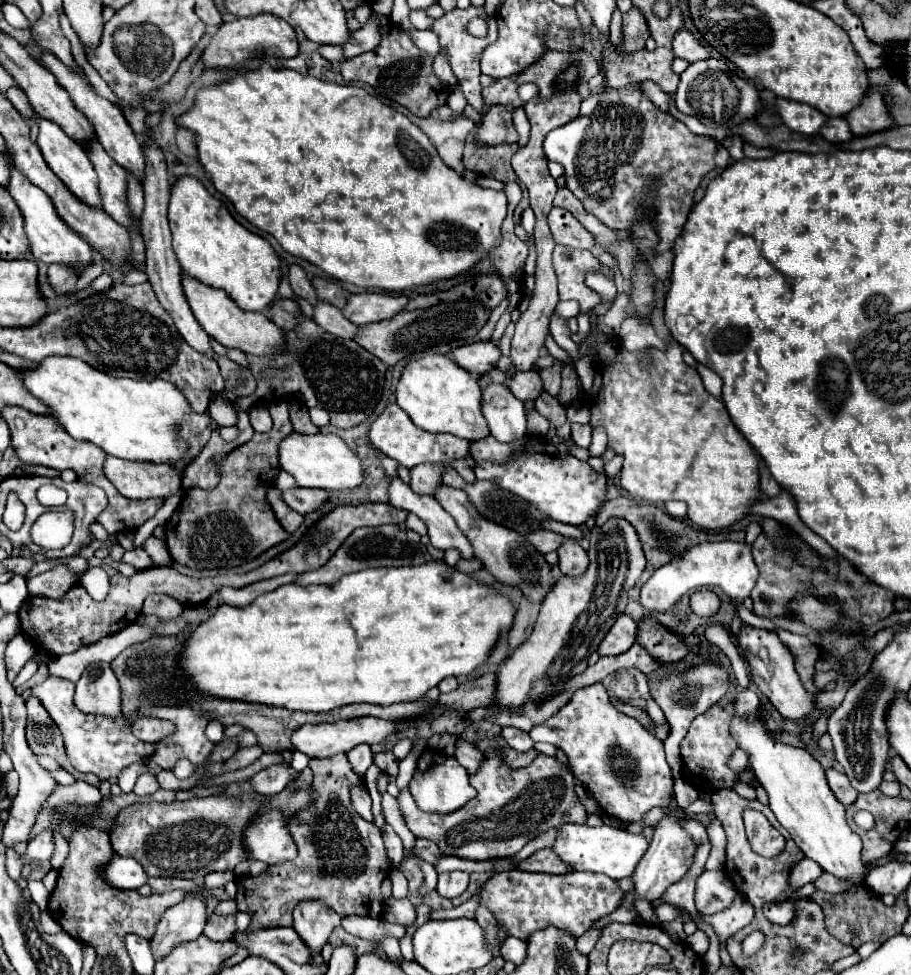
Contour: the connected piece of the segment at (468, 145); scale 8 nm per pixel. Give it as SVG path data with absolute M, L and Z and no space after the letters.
M473 137L465 141L463 153L463 167L465 171L487 175L493 179L515 179L511 169L511 157L517 151L517 145L491 145L491 147L477 147Z

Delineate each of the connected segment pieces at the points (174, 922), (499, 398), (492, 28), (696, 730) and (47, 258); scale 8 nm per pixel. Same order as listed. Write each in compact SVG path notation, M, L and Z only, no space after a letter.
M199 883L185 899L165 911L157 923L157 931L151 939L153 951L159 951L155 959L163 959L173 945L183 941L193 941L203 933L207 921L207 897L203 895L205 885Z
M489 383L481 389L481 413L491 427L491 435L501 443L525 437L525 405L505 385Z
M469 5L467 9L453 9L453 11L445 13L441 19L437 19L437 21L433 23L433 31L441 37L443 51L445 51L447 57L449 57L449 63L451 63L451 67L453 67L453 73L457 75L457 81L459 81L459 85L461 85L461 89L463 89L463 95L467 97L467 103L473 105L473 107L481 113L481 111L483 111L483 97L481 97L481 83L479 83L479 75L481 75L481 71L479 71L479 59L481 59L481 53L485 51L485 47L491 45L491 43L497 39L497 25L495 25L495 21L487 19L487 21L489 21L489 33L487 33L487 37L473 37L473 35L469 35L469 33L465 31L465 27L467 27L467 23L469 23L473 17L479 17L479 15L481 15L481 17L487 15L487 13L485 13L485 7Z
M723 697L713 707L709 707L705 713L693 719L685 739L681 741L681 759L683 759L683 777L701 788L702 791L714 791L715 789L733 789L736 782L743 783L740 774L735 773L729 767L729 757L737 749L737 741L731 735L731 719L735 717L733 701Z
M15 167L11 171L9 193L25 217L25 231L31 243L31 253L37 261L43 261L45 265L59 263L77 271L83 271L93 263L91 247L79 235L73 235L73 231L69 231L65 223L61 223L61 219L57 219L57 213L53 211L53 203L47 199L47 195L39 187L33 187L33 183L29 183L25 175L21 175L21 171L17 171Z

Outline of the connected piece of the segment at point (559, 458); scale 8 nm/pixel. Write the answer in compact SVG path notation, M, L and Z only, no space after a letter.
M533 449L515 455L513 461L505 465L497 463L479 463L475 467L477 479L487 479L505 487L505 491L513 491L513 495L521 495L529 499L539 511L545 511L555 521L569 523L569 525L583 525L589 517L595 517L603 503L607 501L607 475L595 471L589 463L575 459L573 455L543 455Z

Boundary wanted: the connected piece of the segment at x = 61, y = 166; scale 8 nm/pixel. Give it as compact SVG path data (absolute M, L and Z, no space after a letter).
M37 117L37 123L39 123L39 139L37 139L37 145L41 147L41 153L49 165L49 169L65 183L65 187L79 199L83 201L85 205L89 207L95 207L95 209L103 209L101 205L101 197L99 197L99 187L97 187L97 173L93 169L93 163L89 163L89 157L85 153L85 149L75 143L73 139L69 139L61 127L57 127L57 123L53 121L47 121L47 119L41 119Z

